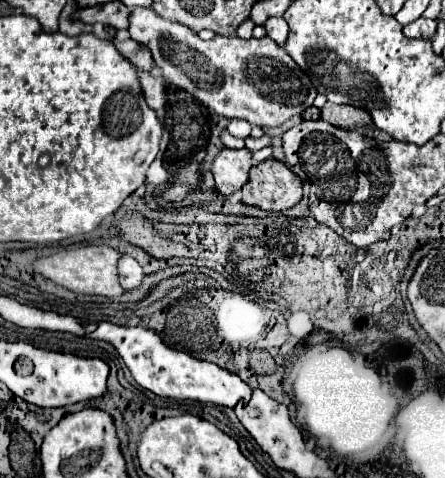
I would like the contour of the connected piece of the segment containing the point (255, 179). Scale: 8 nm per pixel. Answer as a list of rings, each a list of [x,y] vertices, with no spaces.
[[[269,158],[251,168],[249,182],[241,188],[241,202],[263,210],[285,210],[301,200],[301,178],[285,162]]]

